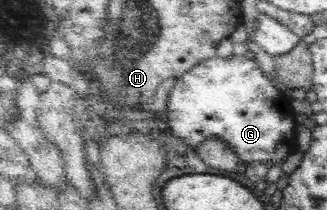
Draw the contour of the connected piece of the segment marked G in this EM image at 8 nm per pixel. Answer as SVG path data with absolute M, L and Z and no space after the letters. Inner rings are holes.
M235 55L220 58L212 56L198 62L176 78L167 97L167 108L164 118L167 127L174 137L181 139L189 147L197 148L204 139L221 139L234 150L241 167L250 163L263 163L269 168L272 165L282 165L288 155L297 152L296 126L297 114L292 110L292 98L280 92L272 80L266 78L259 64L254 59L244 55Z

